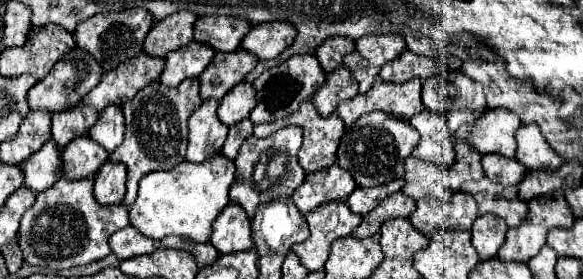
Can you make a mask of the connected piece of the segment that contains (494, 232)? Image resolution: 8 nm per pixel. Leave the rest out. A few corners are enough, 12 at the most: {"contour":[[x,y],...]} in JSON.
{"contour":[[481,215],[471,227],[471,245],[481,261],[493,259],[505,243],[507,225]]}

